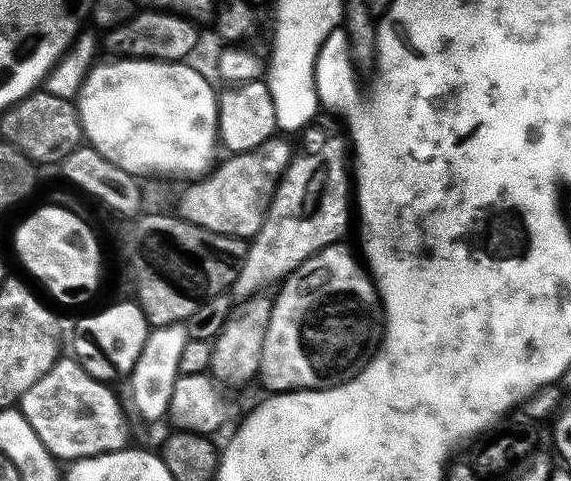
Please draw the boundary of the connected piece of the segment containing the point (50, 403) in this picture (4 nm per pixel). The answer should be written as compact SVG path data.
M59 359L27 395L19 402L21 414L35 427L35 435L43 439L43 447L51 451L51 455L61 463L72 463L91 459L92 457L102 457L108 453L118 453L130 448L129 423L130 418L126 416L122 405L122 398L116 393L113 394L108 384L103 381L96 381L92 375L83 368L81 362L76 359Z

